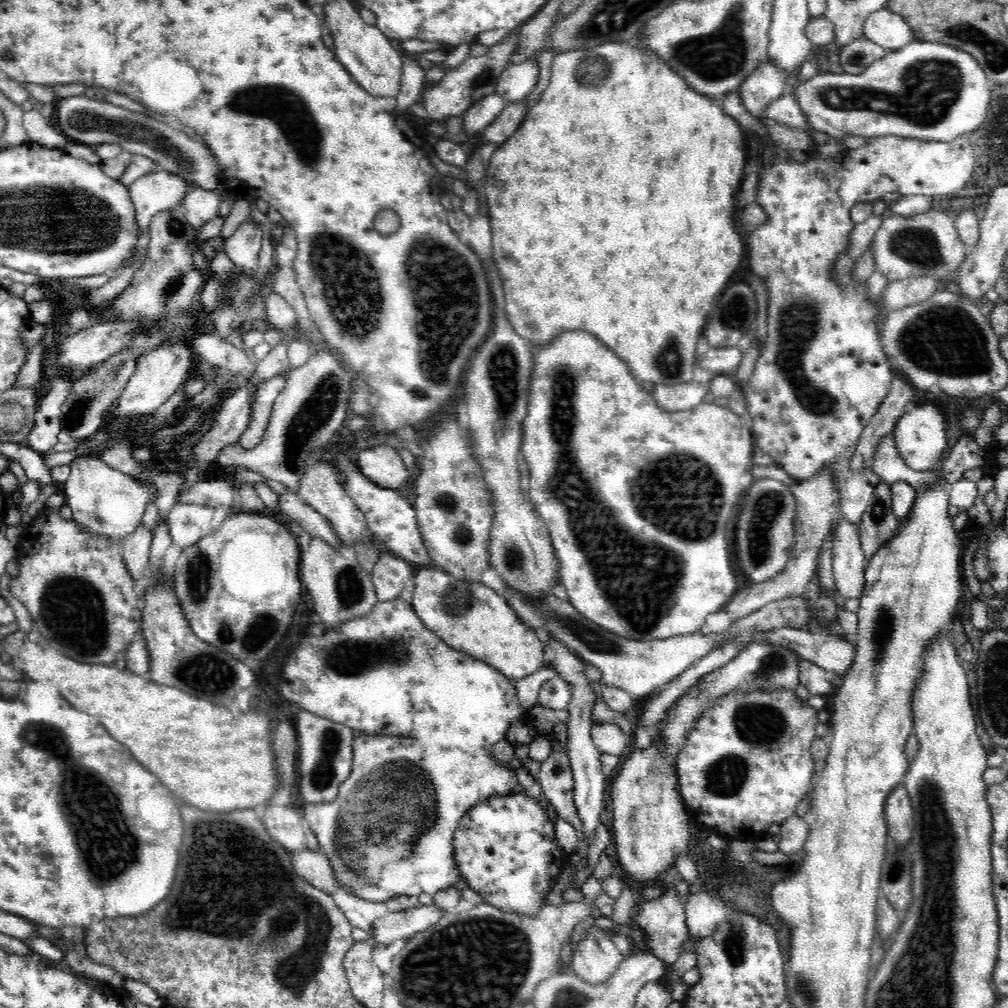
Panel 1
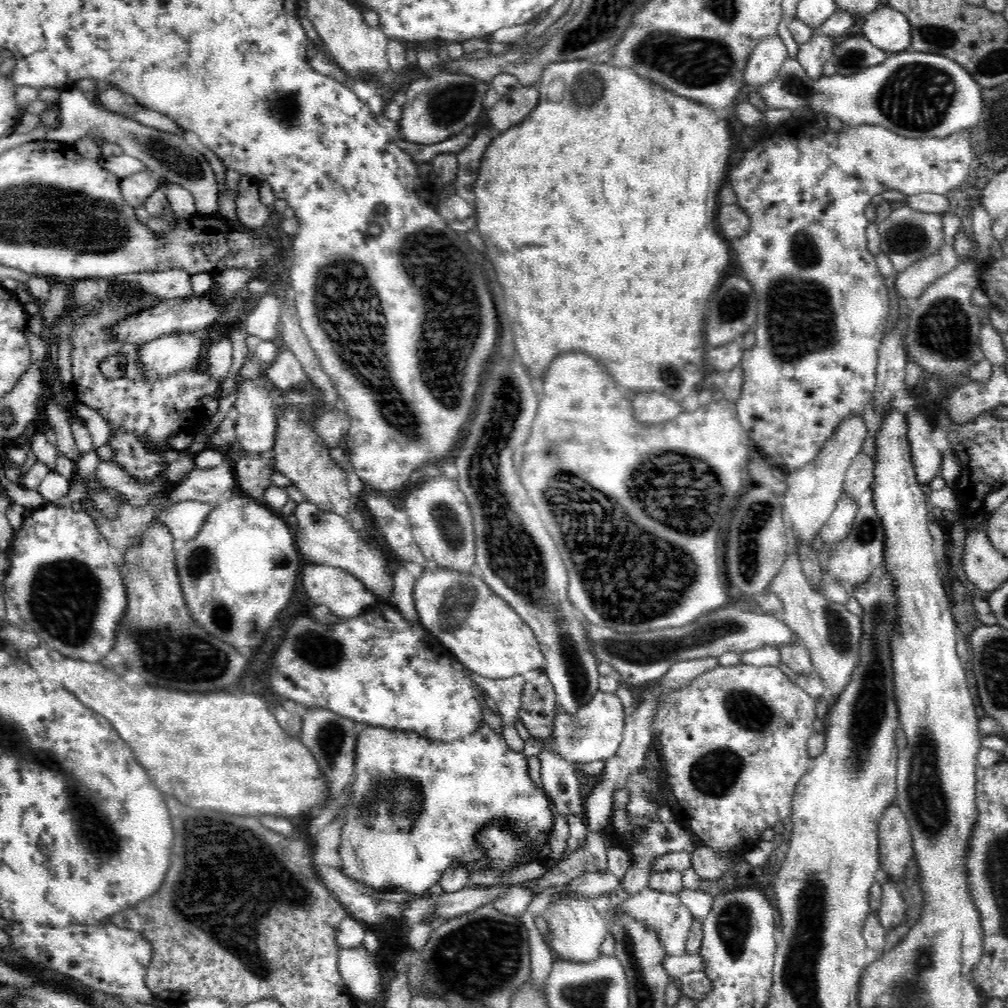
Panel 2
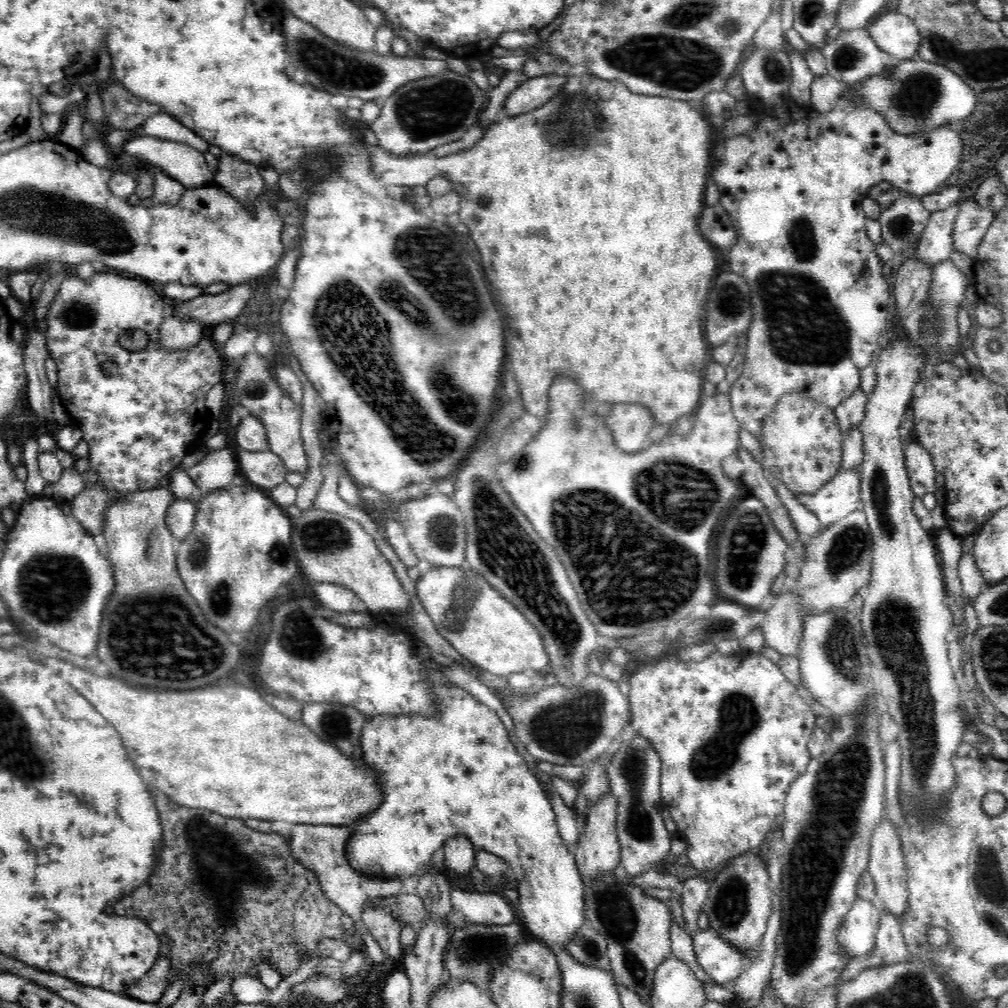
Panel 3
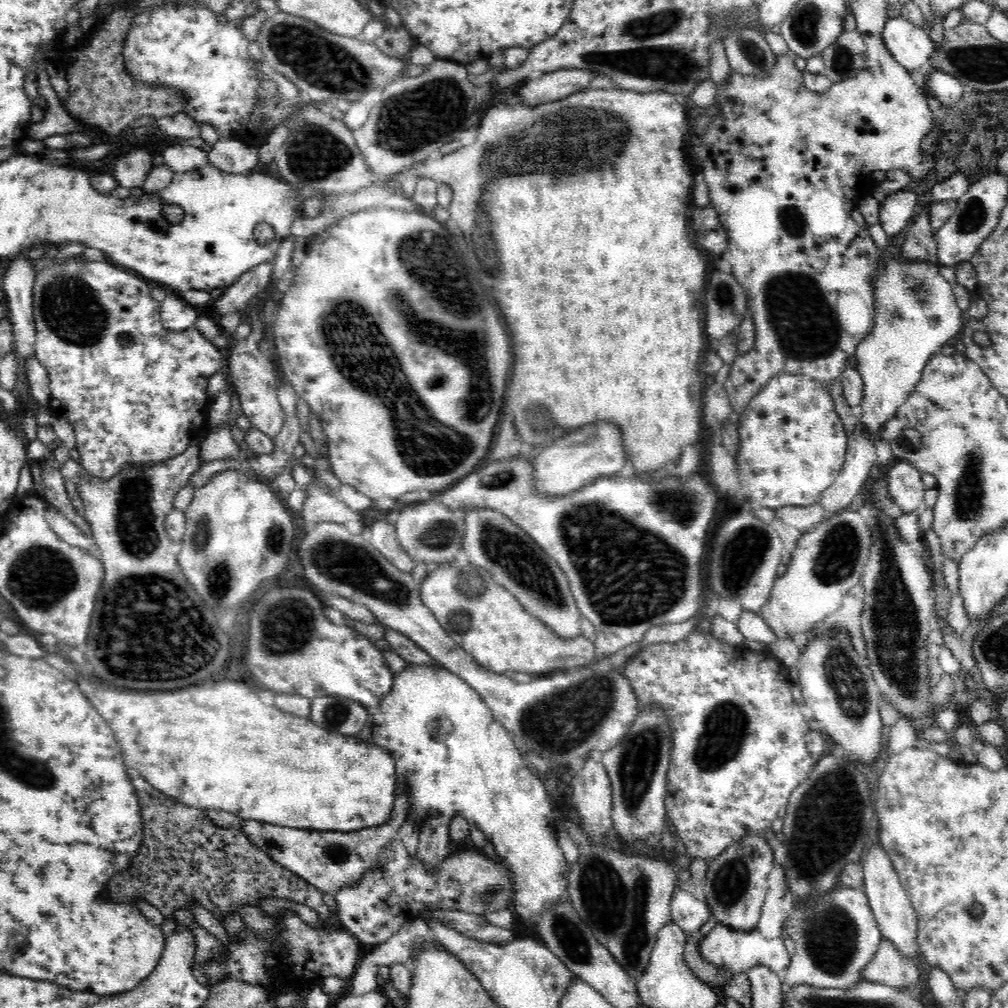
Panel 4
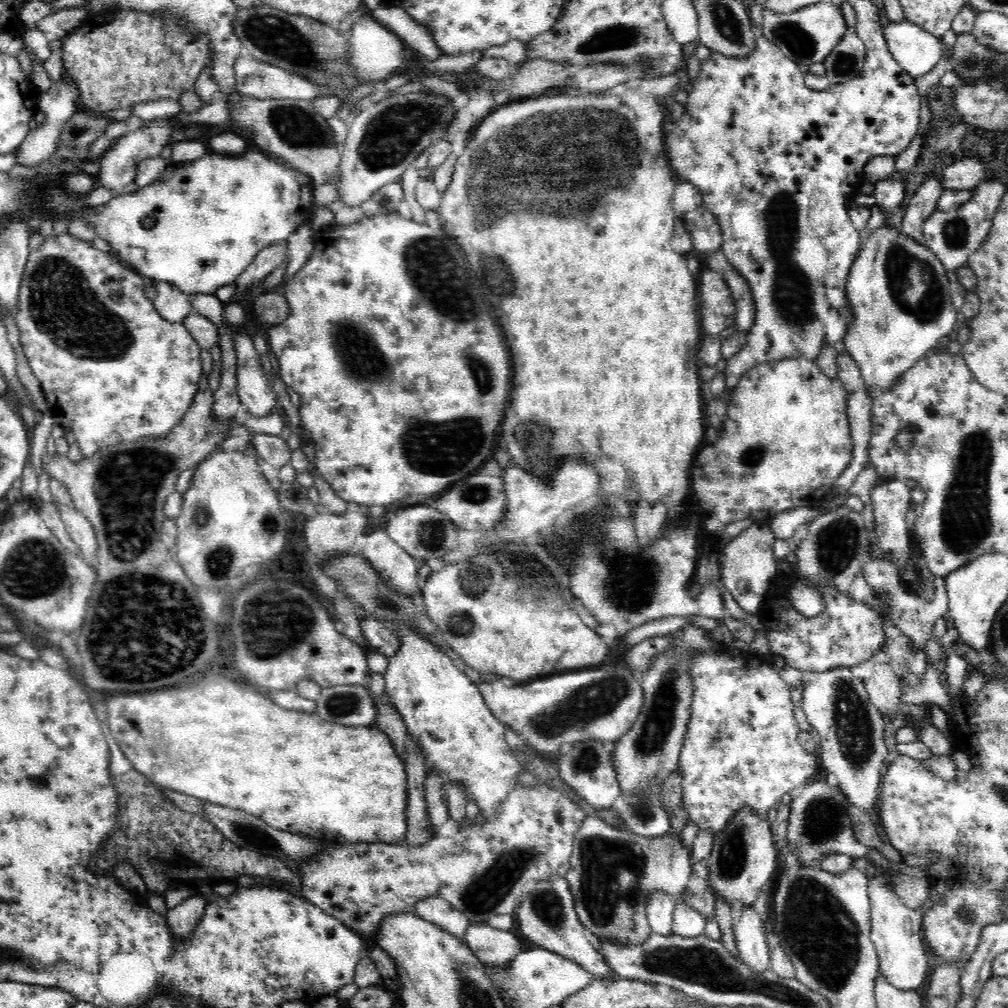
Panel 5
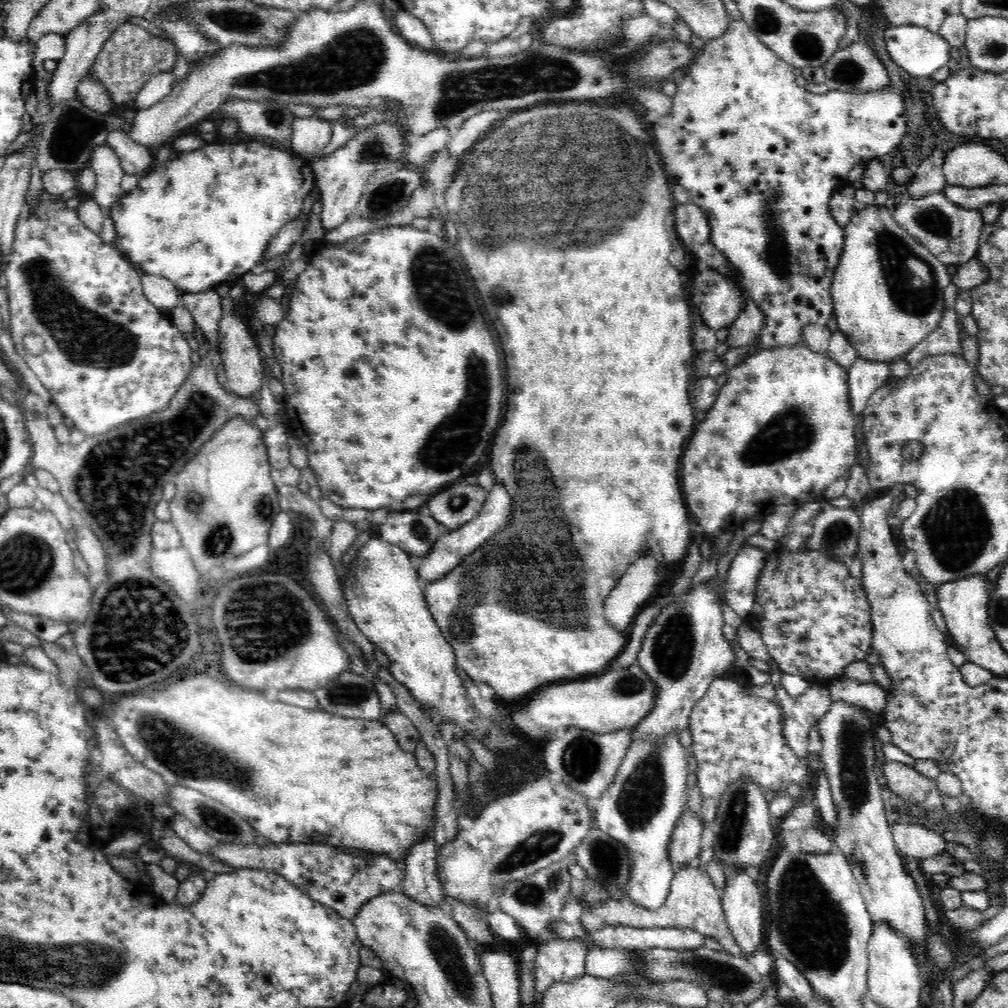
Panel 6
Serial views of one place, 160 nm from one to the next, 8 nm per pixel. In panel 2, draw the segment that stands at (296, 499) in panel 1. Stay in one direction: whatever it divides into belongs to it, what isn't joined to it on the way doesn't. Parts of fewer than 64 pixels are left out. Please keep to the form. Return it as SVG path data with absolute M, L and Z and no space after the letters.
M308 501L299 502L294 514L298 523L294 527L297 551L303 562L342 568L360 579L375 596L376 600L388 602L394 592L393 575L388 570L388 558L369 538L355 532L349 520L335 512L324 512Z

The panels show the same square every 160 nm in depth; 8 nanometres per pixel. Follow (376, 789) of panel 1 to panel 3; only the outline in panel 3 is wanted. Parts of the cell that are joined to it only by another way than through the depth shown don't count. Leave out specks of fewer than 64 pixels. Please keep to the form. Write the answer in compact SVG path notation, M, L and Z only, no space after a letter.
M439 685L432 686L434 695L438 697L438 706L432 716L414 716L413 714L398 714L398 716L372 716L363 724L361 737L359 740L362 748L363 762L369 764L373 770L377 770L379 786L381 786L382 800L378 808L370 815L359 818L352 825L350 840L346 843L345 855L348 862L358 872L364 876L386 876L388 878L410 878L414 874L424 874L426 868L433 862L433 858L440 855L440 850L446 840L452 836L467 836L473 844L474 850L486 850L496 854L507 863L509 874L516 877L518 881L519 909L526 922L526 932L536 940L547 946L564 949L566 942L576 936L576 932L586 924L586 909L584 909L584 880L579 873L578 865L575 861L574 851L566 847L556 826L555 812L550 803L549 791L542 786L535 773L523 756L517 751L514 743L510 740L508 731L502 723L502 719L488 705L482 704L476 697L458 685Z

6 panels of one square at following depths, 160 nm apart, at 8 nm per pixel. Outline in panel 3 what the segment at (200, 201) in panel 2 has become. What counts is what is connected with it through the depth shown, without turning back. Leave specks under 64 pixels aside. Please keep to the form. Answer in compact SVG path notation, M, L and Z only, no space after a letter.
M132 135L125 142L124 150L130 156L147 160L155 169L161 170L168 177L180 182L185 190L205 188L206 185L215 184L215 175L210 171L204 154L187 144L164 140L158 137Z

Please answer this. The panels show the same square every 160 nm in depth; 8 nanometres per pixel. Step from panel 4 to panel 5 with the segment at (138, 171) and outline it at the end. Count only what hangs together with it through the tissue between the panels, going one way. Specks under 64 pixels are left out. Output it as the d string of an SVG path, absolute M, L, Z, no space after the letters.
M168 117L158 121L139 122L135 132L119 137L98 160L100 170L97 185L110 189L114 196L117 196L122 193L125 186L134 183L138 164L142 160L160 155L164 148L172 143L170 134L174 128L177 128L176 122L172 120L173 118Z

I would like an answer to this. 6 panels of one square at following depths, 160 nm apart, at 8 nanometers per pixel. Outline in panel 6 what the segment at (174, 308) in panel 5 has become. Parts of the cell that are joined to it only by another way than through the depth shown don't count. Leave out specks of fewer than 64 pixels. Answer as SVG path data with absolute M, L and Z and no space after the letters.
M141 273L141 283L146 298L163 313L168 315L170 308L180 304L182 292L167 278Z

